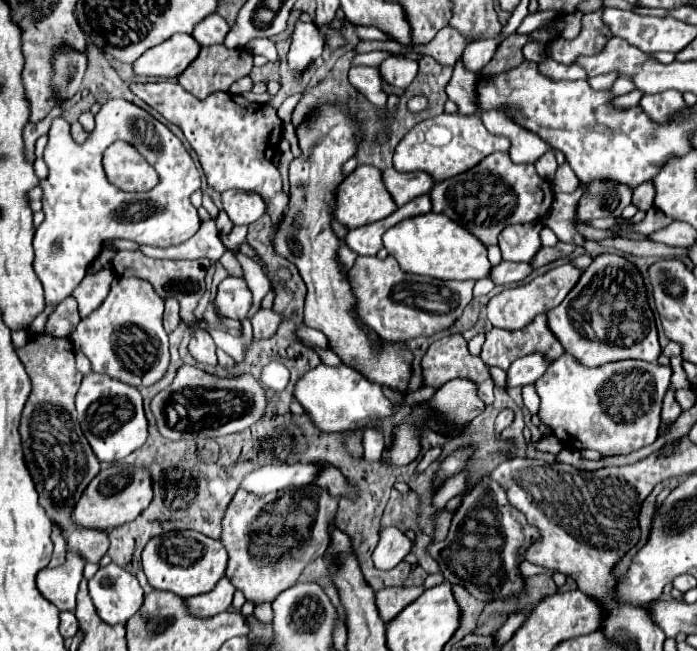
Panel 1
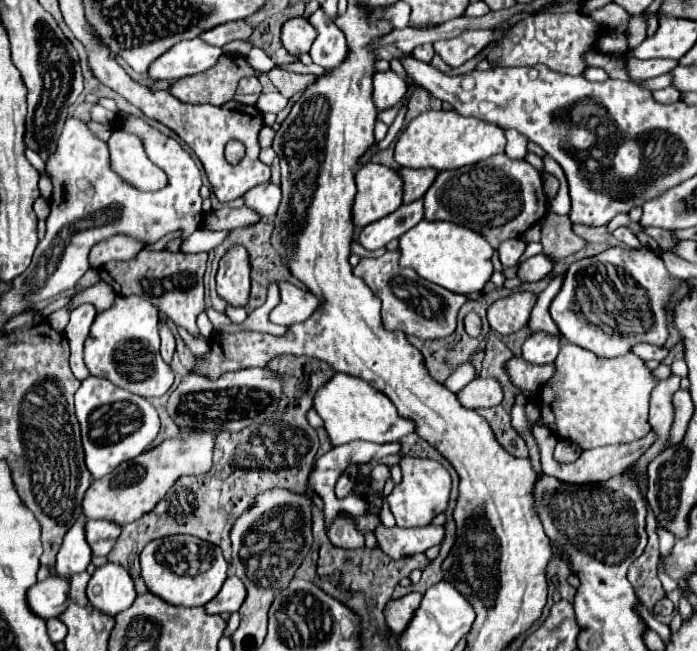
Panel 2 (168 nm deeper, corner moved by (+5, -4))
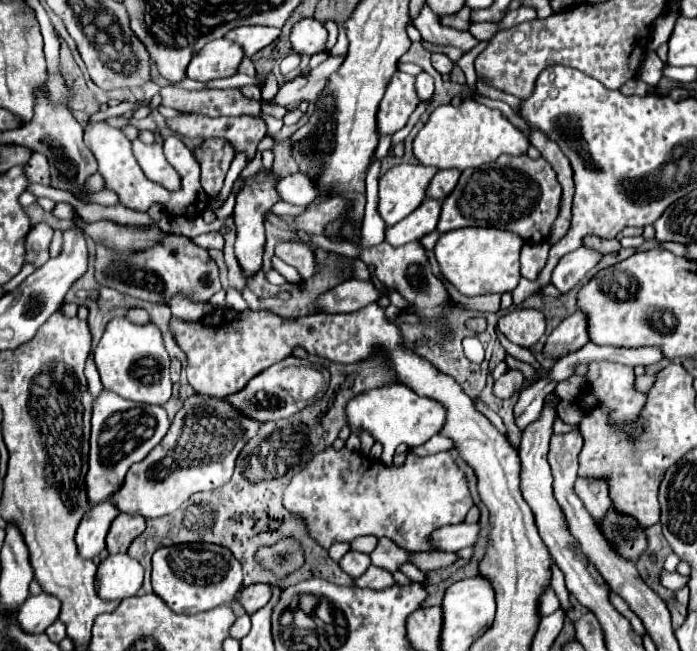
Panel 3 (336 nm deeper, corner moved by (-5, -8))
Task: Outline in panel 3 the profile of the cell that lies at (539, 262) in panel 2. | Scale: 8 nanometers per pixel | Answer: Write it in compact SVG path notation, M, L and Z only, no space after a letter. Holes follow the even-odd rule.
M584 245L578 251L564 255L552 273L552 285L562 293L568 293L586 277L590 269L594 269L600 263L602 257L604 255L600 251L594 251L592 247Z

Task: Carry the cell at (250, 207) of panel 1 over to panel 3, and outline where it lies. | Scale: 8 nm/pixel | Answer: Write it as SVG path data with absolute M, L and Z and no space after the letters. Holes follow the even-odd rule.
M296 171L296 173L280 179L278 193L280 193L280 199L284 199L292 205L308 205L310 201L314 201L318 197L318 187L314 187L314 183L310 183L310 179L306 179L306 175Z

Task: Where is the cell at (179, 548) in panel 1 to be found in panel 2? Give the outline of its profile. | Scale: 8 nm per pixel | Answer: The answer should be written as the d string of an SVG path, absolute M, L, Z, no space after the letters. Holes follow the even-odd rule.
M170 535L150 541L140 553L140 565L148 591L166 603L182 607L204 605L216 597L228 571L228 561L224 559L220 547L192 535Z

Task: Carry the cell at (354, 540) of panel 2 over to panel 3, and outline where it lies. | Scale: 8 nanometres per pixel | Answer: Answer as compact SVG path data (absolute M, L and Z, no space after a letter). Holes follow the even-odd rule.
M348 551L348 555L342 557L340 567L352 579L356 579L356 577L360 577L370 567L370 557L368 555L362 555L362 553L356 553L356 551Z

